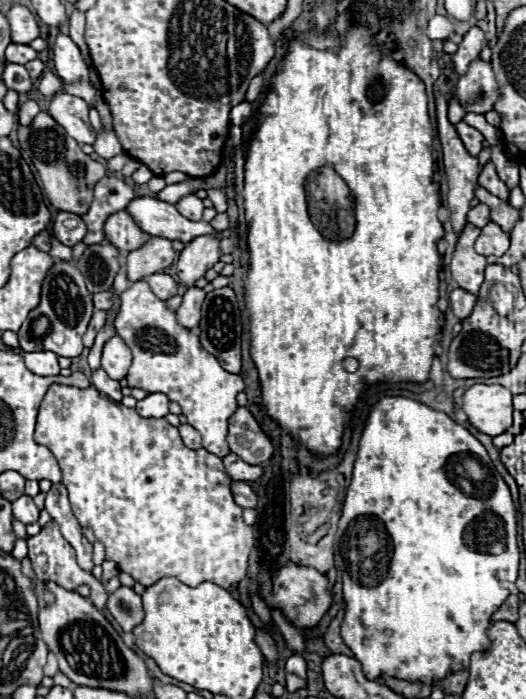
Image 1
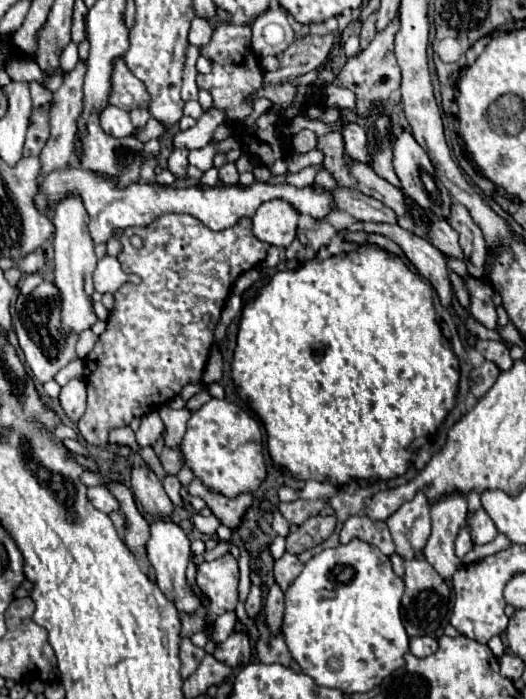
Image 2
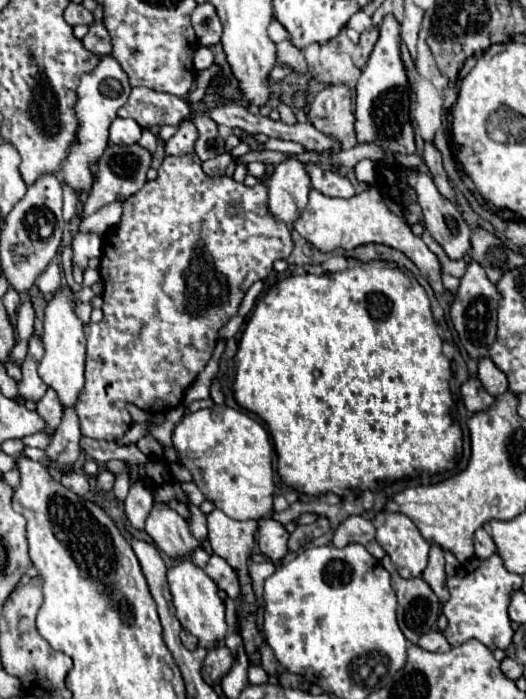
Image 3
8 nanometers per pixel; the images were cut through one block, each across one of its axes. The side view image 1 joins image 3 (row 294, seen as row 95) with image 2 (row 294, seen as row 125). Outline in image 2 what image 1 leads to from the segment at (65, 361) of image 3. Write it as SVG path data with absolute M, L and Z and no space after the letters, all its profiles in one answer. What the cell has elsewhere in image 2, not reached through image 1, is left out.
M64 196L58 200L54 208L54 286L60 290L62 296L62 332L82 332L88 330L96 322L96 314L92 310L92 272L96 268L96 254L94 242L86 228L86 208L78 196Z

